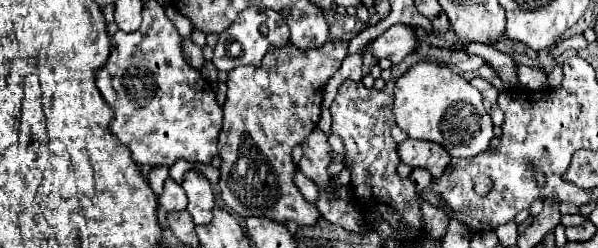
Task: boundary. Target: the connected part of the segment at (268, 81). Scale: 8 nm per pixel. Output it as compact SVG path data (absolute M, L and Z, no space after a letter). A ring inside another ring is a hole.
M290 41L282 47L276 47L272 51L266 53L266 69L262 67L236 67L228 73L228 97L226 97L226 103L224 103L224 129L220 133L220 141L218 141L218 151L220 151L220 157L222 157L222 167L220 167L220 183L218 183L218 189L220 189L220 195L226 203L226 207L230 207L234 213L238 213L240 217L268 217L268 219L274 219L274 221L296 221L298 225L316 225L318 219L320 219L320 211L316 207L316 203L310 203L306 201L306 197L298 191L298 187L294 185L294 163L292 163L292 149L302 143L308 133L314 131L314 127L318 125L320 119L320 105L322 105L322 91L328 83L328 79L340 69L340 63L342 59L348 55L348 41L328 41L324 47L320 49L298 49L294 47Z

